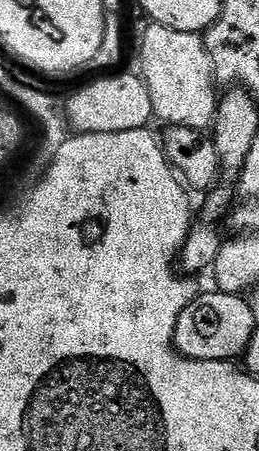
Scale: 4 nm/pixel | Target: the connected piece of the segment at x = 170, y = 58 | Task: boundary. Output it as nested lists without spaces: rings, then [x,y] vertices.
[[[148,24],[140,42],[138,73],[146,84],[146,92],[150,92],[152,117],[157,123],[202,131],[211,127],[216,118],[218,83],[212,70],[210,52],[201,35]]]

